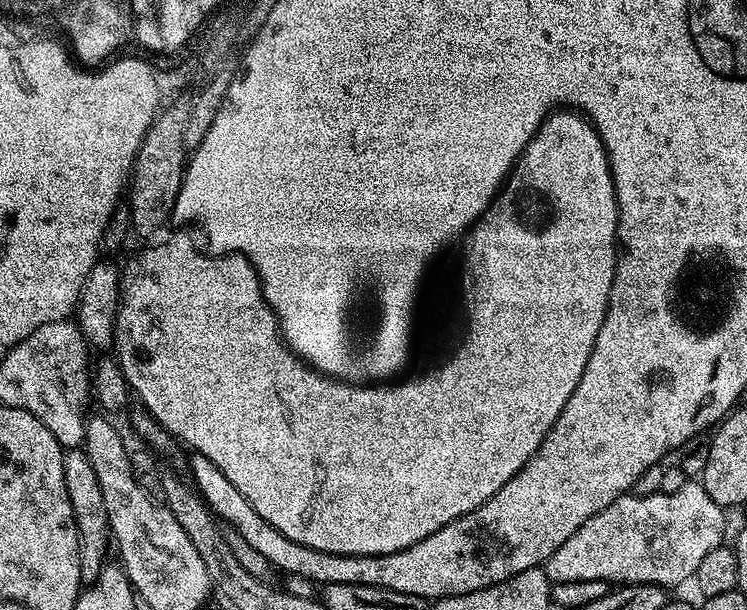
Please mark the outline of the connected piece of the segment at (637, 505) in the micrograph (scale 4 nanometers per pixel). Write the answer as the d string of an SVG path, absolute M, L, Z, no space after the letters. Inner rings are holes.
M689 482L682 490L674 490L674 494L659 491L652 496L625 494L620 496L606 510L594 514L554 554L546 561L549 580L562 582L578 582L579 580L606 580L609 585L622 584L657 584L659 588L672 590L675 584L683 580L691 581L695 577L702 558L710 554L710 550L721 547L724 540L725 509L721 508L710 494L706 494L703 483Z

